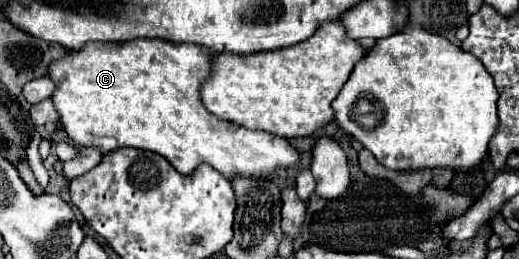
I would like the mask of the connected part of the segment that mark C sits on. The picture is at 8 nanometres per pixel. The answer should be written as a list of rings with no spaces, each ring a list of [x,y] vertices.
[[[137,39],[131,43],[89,43],[85,49],[51,63],[49,77],[55,81],[53,101],[61,115],[61,125],[81,147],[95,147],[101,153],[109,153],[119,147],[147,149],[167,157],[167,161],[181,175],[193,175],[193,171],[205,163],[227,179],[271,179],[271,175],[279,169],[299,165],[299,153],[287,139],[263,131],[249,131],[237,123],[217,119],[203,107],[201,87],[209,77],[209,63],[211,53],[193,43],[167,43],[159,39]]]

